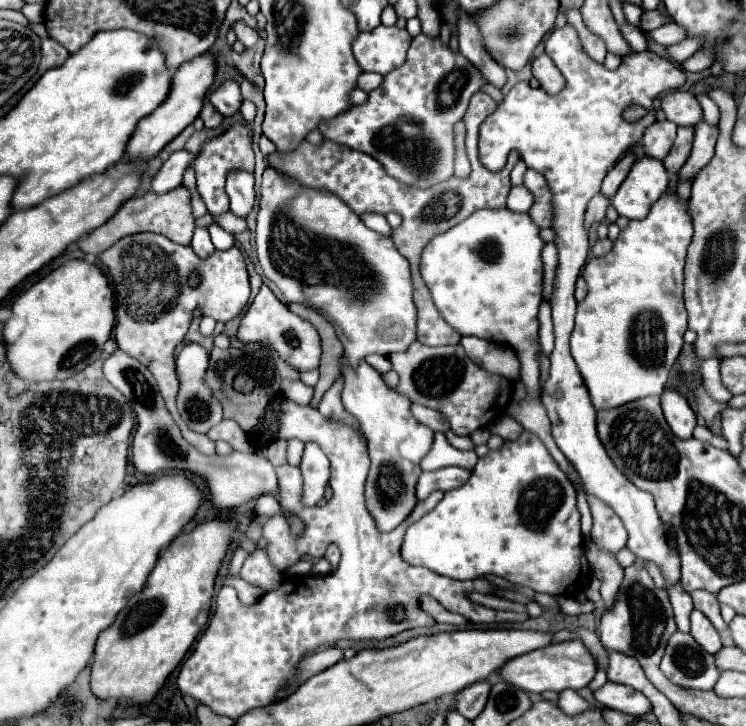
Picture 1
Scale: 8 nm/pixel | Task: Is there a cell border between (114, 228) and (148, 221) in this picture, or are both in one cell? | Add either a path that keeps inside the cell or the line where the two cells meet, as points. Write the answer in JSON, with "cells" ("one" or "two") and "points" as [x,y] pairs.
{"cells":"one","points":[[131,223]]}

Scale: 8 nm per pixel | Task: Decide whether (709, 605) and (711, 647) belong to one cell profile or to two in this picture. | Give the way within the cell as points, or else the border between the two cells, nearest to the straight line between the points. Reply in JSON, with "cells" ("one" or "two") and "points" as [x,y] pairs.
{"cells":"two","points":[[694,609],[707,616],[711,624],[718,630],[718,633],[723,636]]}

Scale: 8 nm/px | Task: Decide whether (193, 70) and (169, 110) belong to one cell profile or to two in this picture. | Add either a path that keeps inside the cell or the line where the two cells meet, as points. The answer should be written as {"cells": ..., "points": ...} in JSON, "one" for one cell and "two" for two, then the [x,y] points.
{"cells":"one","points":[[188,90]]}

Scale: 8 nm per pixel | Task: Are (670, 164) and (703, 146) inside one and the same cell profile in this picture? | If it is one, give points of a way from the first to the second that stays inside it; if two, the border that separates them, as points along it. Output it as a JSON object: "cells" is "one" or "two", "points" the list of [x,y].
{"cells":"two","points":[[678,173],[679,170],[685,165],[685,162],[688,160],[688,157],[690,156],[692,145],[694,142],[696,126]]}

